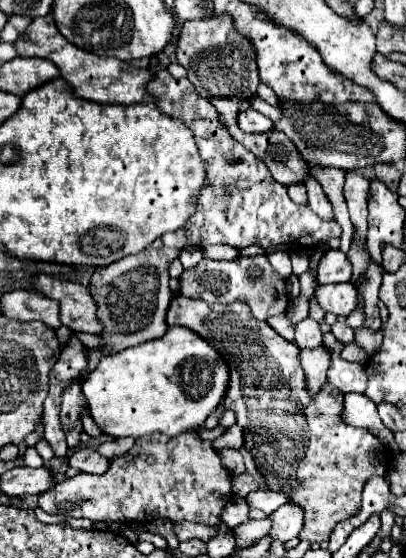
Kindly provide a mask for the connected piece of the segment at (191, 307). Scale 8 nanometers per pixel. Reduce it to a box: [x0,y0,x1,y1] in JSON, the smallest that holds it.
[166,296,390,542]

